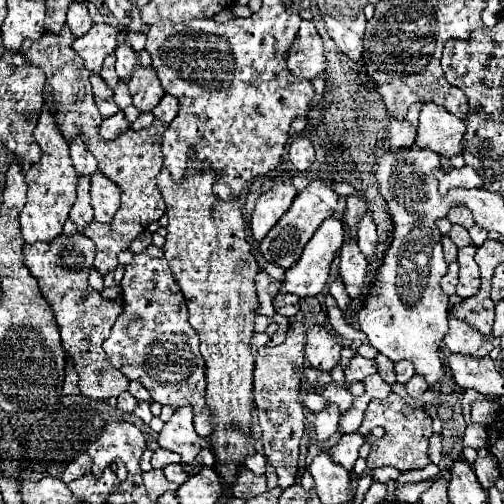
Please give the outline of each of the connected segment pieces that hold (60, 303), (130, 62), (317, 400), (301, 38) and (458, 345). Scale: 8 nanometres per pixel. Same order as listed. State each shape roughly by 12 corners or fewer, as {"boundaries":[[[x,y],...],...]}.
{"boundaries":[[[84,233],[24,245],[62,345],[90,399],[128,377],[102,341],[122,305],[88,285],[96,245]],[[128,43],[116,49],[116,73],[130,77],[138,63],[136,51]],[[306,393],[304,405],[310,413],[320,413],[328,405],[324,397]],[[302,21],[288,53],[294,75],[314,79],[326,71],[322,39]],[[450,315],[444,345],[452,353],[482,357],[494,345],[478,333]]]}

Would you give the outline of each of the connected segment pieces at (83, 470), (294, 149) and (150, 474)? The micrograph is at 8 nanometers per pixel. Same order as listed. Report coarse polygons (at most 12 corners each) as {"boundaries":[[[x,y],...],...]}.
{"boundaries":[[[82,453],[66,467],[62,481],[74,479],[90,473],[92,457]],[[306,137],[290,145],[290,163],[308,171],[314,163],[314,147]],[[160,469],[144,471],[148,497],[156,501],[164,491],[176,491]]]}

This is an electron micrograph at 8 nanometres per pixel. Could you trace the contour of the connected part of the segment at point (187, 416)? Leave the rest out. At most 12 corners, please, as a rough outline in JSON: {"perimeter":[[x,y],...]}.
{"perimeter":[[180,407],[158,435],[160,447],[192,463],[200,453],[192,407]]}

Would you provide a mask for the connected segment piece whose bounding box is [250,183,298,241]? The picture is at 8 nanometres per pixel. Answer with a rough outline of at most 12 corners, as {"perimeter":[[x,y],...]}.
{"perimeter":[[276,183],[258,197],[250,219],[256,241],[288,211],[296,193]]}

